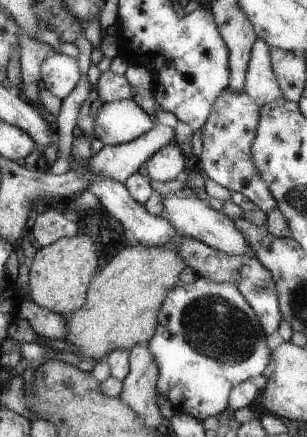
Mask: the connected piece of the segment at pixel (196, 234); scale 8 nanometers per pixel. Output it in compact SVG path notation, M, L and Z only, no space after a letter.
M180 193L179 197L164 199L163 209L163 217L166 217L173 224L178 233L201 240L202 243L209 244L216 251L226 252L226 255L246 255L250 259L256 258L257 252L254 251L253 245L246 239L234 220L222 211L214 210L207 201L198 199L194 194Z

